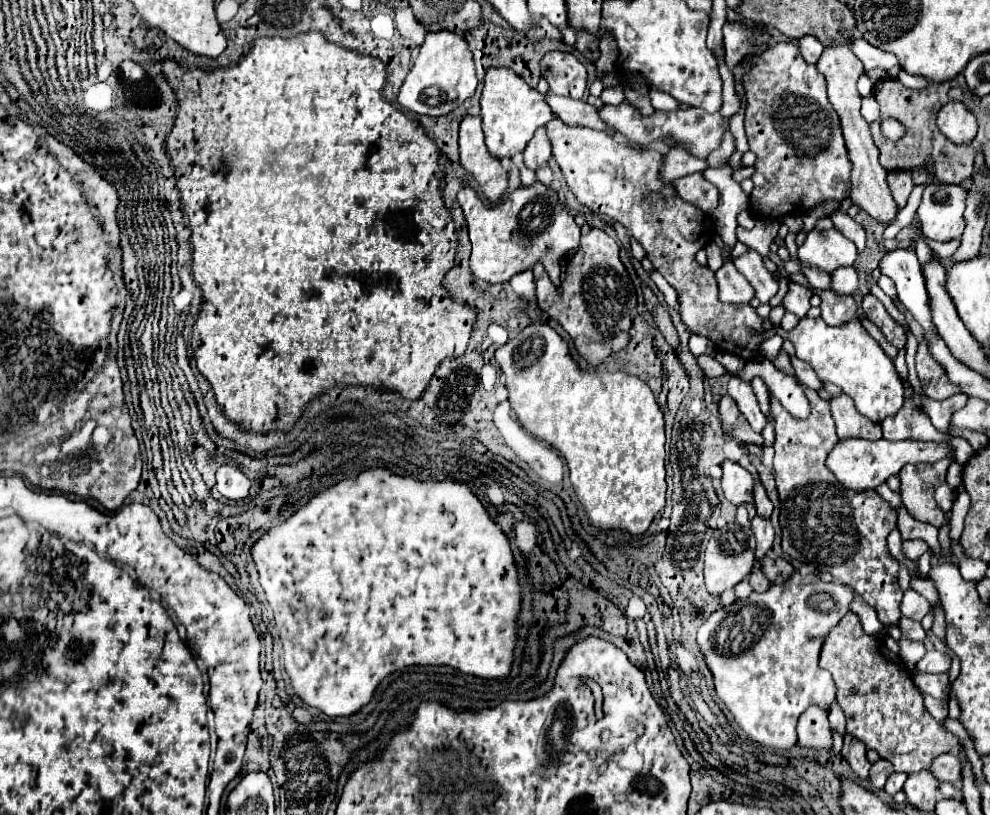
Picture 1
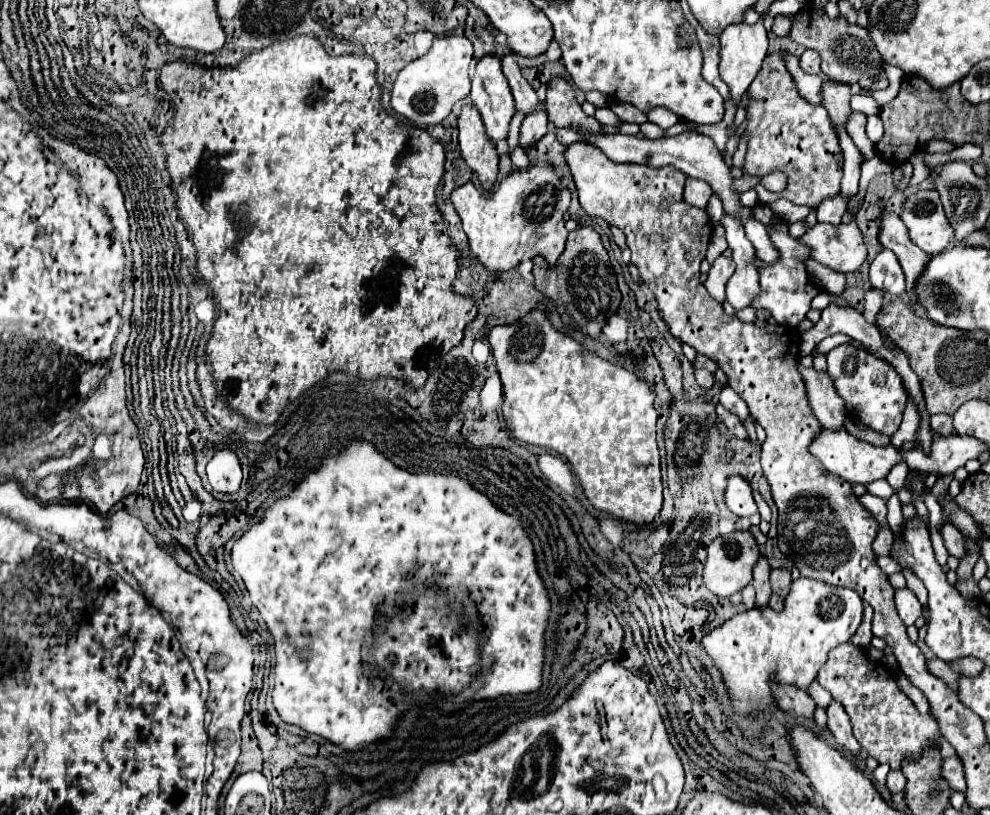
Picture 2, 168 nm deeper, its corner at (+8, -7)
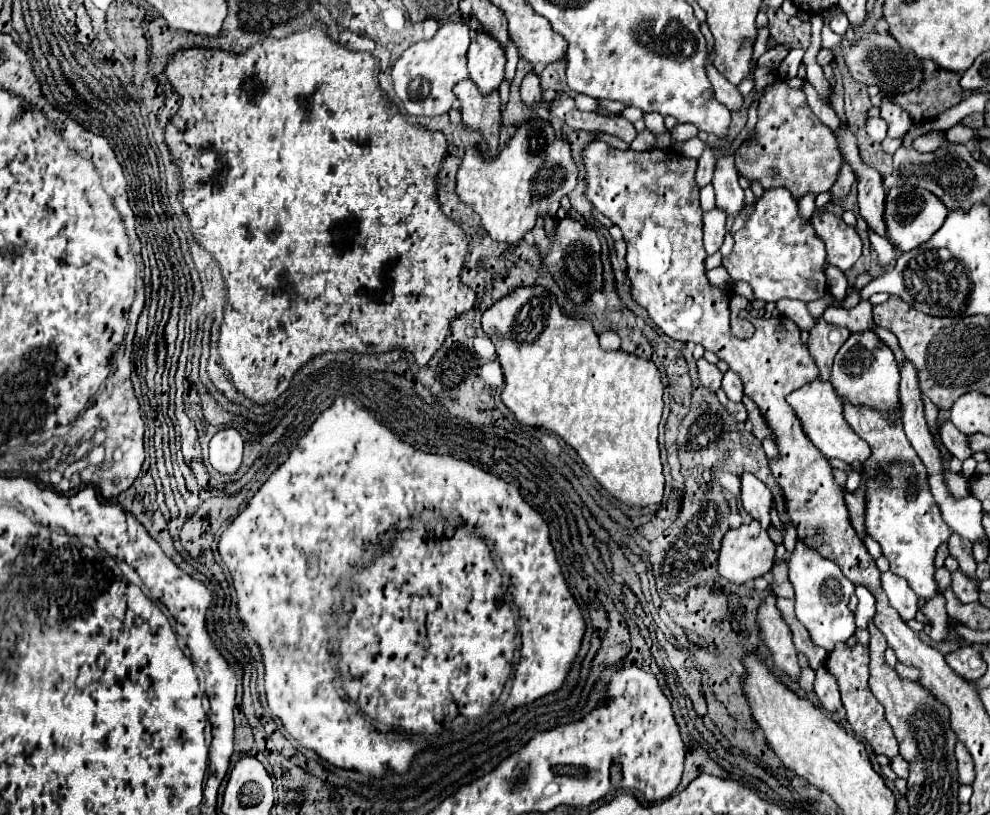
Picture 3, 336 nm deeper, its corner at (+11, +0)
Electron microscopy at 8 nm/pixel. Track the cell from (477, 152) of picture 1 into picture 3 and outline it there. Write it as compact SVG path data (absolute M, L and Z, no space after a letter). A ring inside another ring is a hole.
M465 78L453 88L453 92L461 102L463 122L469 128L479 130L483 138L487 138L489 156L495 156L499 148L499 126L501 126L499 90L493 90L493 94L481 94L475 82L471 78Z

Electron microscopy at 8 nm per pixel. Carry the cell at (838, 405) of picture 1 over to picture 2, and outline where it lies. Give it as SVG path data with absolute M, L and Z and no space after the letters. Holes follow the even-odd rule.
M798 361L798 370L806 379L806 391L808 391L808 403L822 423L824 429L838 431L844 429L844 423L848 419L844 401L838 397L834 385L830 383L828 375L818 375L814 367L803 367Z

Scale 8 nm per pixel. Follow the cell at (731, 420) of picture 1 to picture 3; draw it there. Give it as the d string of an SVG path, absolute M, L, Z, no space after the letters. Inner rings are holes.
M717 390L717 398L719 398L719 402L721 402L739 422L745 422L745 420L747 420L747 410L745 410L743 402L731 402L731 400L725 396L723 390Z

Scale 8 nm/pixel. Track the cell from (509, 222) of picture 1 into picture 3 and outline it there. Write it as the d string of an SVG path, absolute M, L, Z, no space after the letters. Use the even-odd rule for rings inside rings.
M525 118L495 158L483 156L475 146L465 150L457 172L457 194L481 216L493 240L517 244L535 226L537 216L547 218L547 234L553 234L559 202L577 186L577 176L579 168L571 156L569 140L559 136L549 120Z

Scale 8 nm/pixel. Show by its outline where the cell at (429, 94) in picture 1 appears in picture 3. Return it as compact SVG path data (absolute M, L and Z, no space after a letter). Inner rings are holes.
M463 22L443 24L431 40L423 40L407 48L393 66L393 82L397 100L413 116L439 116L453 108L457 100L453 86L467 78L467 48L469 48L469 26Z

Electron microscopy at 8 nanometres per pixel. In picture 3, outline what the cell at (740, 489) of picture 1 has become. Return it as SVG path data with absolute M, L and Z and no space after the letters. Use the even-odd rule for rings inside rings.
M753 474L741 476L741 500L743 508L761 524L763 530L771 526L771 508L773 508L773 494L771 490Z

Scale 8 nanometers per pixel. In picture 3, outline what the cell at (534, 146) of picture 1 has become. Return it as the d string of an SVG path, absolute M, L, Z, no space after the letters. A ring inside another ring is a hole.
M535 72L525 74L521 82L521 98L527 104L527 108L535 108L537 102L541 100L541 86L539 86L539 76Z

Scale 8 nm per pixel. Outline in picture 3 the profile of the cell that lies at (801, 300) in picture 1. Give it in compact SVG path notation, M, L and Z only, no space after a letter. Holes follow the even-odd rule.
M787 188L765 190L763 196L757 200L753 212L749 214L745 226L733 234L733 240L735 240L735 246L733 246L731 254L723 258L723 266L729 272L731 280L749 282L757 300L777 302L781 298L795 298L795 300L811 302L811 300L823 298L823 294L827 292L825 246L823 246L823 242L819 242L819 238L815 238L811 222L799 216L797 198Z

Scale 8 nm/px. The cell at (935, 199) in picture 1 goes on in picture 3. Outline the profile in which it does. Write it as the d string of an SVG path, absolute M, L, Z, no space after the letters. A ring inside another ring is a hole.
M899 184L887 190L883 216L885 216L889 244L899 252L907 252L927 242L927 238L931 238L931 234L939 230L939 226L943 224L943 218L947 218L947 208L933 192L923 190L919 186L911 186L911 184Z

